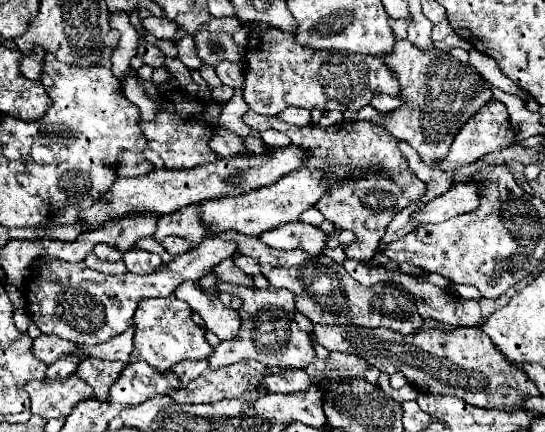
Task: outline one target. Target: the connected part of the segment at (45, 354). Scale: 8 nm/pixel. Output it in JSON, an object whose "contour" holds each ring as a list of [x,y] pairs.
{"contour":[[[41,334],[35,342],[33,342],[33,354],[43,360],[45,364],[53,364],[55,360],[71,354],[71,356],[77,356],[79,360],[85,360],[87,356],[79,350],[77,344],[69,342],[69,340],[63,340],[55,334],[47,336],[47,334]]]}

